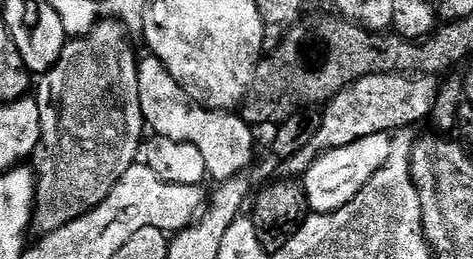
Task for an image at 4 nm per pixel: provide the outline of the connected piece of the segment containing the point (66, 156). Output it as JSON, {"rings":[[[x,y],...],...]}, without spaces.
{"rings":[[[101,20],[86,35],[70,38],[66,42],[59,61],[55,61],[55,65],[47,74],[40,76],[38,83],[41,84],[38,87],[36,84],[35,98],[39,105],[39,111],[42,113],[42,137],[37,150],[31,156],[31,166],[37,181],[37,202],[33,205],[33,221],[31,224],[34,232],[37,231],[41,235],[50,235],[55,229],[75,221],[80,215],[91,209],[95,209],[95,205],[102,203],[107,197],[107,193],[111,193],[111,189],[119,181],[119,177],[123,177],[123,173],[127,173],[127,169],[131,169],[131,165],[138,162],[139,152],[143,147],[143,136],[141,137],[141,134],[146,134],[147,124],[139,101],[139,69],[137,68],[139,55],[133,52],[133,43],[129,40],[129,35],[131,35],[130,28],[126,27],[121,20]]]}

